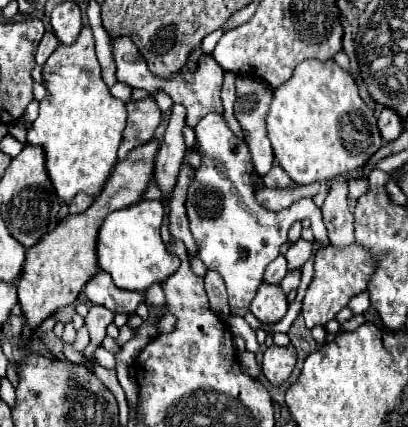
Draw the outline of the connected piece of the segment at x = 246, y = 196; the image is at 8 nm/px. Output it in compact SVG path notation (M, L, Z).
M220 113L202 117L194 131L198 153L202 153L202 167L196 169L194 181L188 187L186 209L190 231L198 245L198 257L226 281L228 303L232 309L250 307L258 285L264 281L266 267L280 255L280 247L288 241L288 229L296 219L310 219L316 241L320 241L322 247L330 245L322 213L312 198L303 198L280 213L258 205L250 181L250 173L254 171L250 151L246 143L232 135Z

